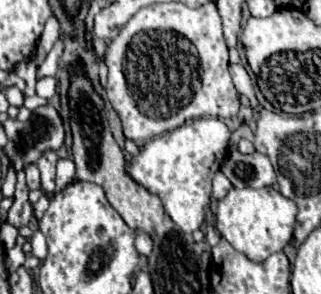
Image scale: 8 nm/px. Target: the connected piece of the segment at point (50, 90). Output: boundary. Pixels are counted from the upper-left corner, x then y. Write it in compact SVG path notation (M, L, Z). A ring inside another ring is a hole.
M42 77L36 83L36 93L44 99L52 99L56 93L56 79L54 77Z

